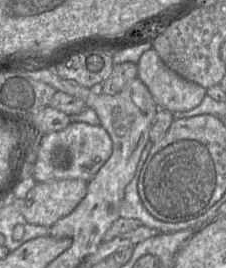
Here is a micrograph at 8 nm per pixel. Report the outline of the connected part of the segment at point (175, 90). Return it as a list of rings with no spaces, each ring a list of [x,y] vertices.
[[[154,48],[145,51],[138,63],[138,78],[146,85],[159,109],[170,112],[184,112],[199,106],[207,95],[207,89],[185,80],[176,72],[172,71],[162,61]]]

